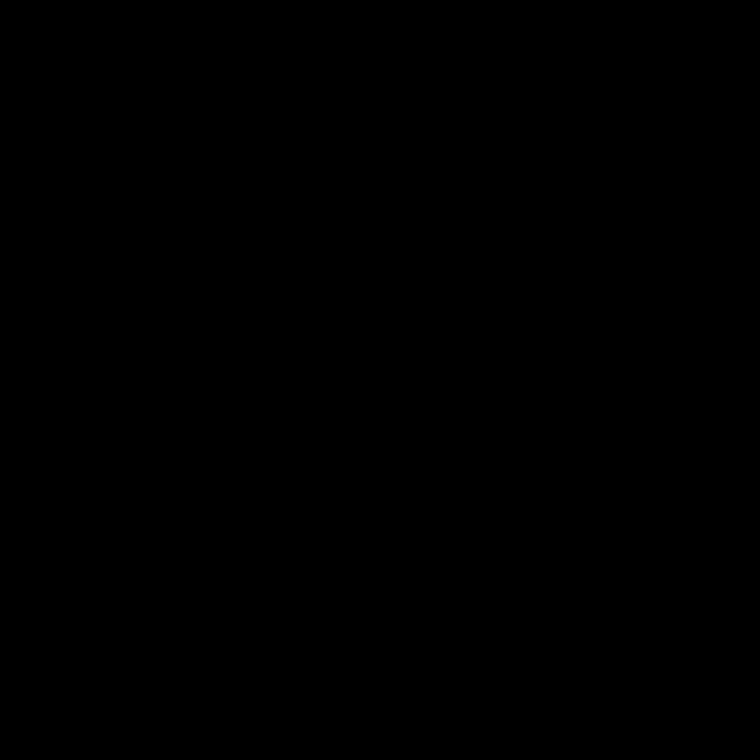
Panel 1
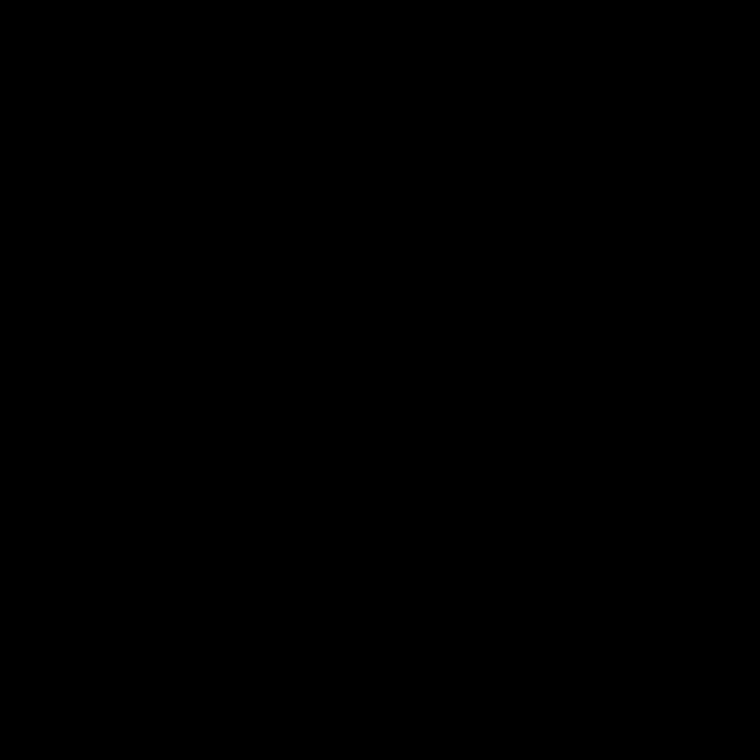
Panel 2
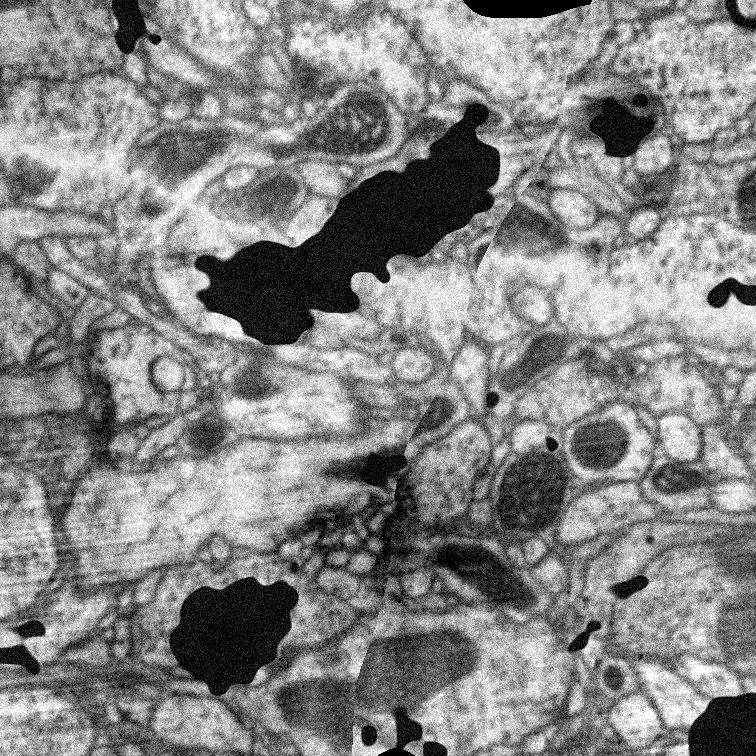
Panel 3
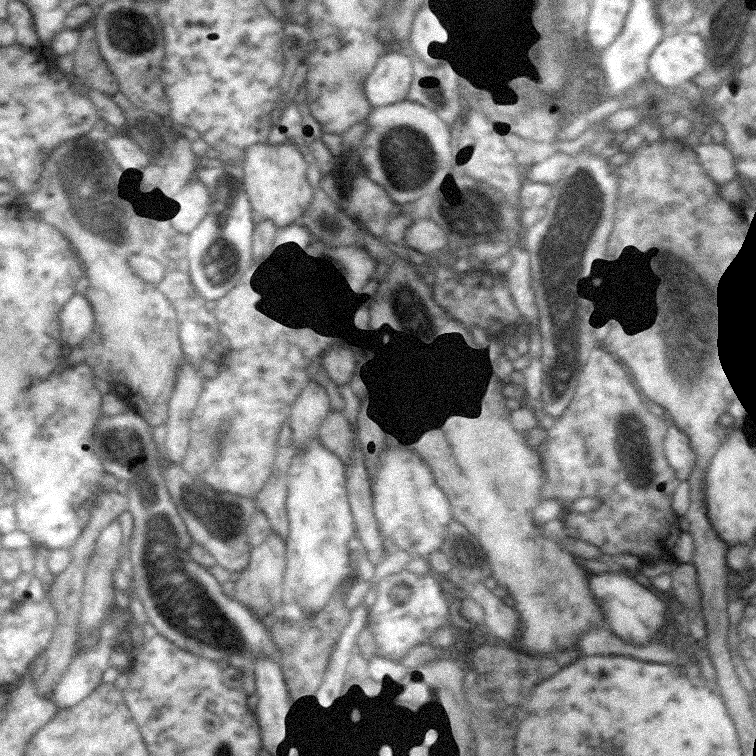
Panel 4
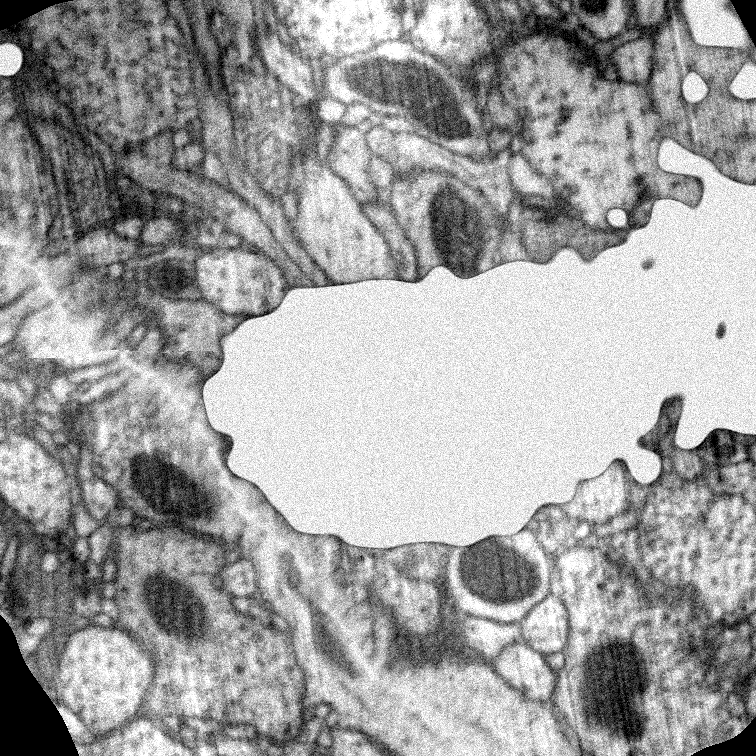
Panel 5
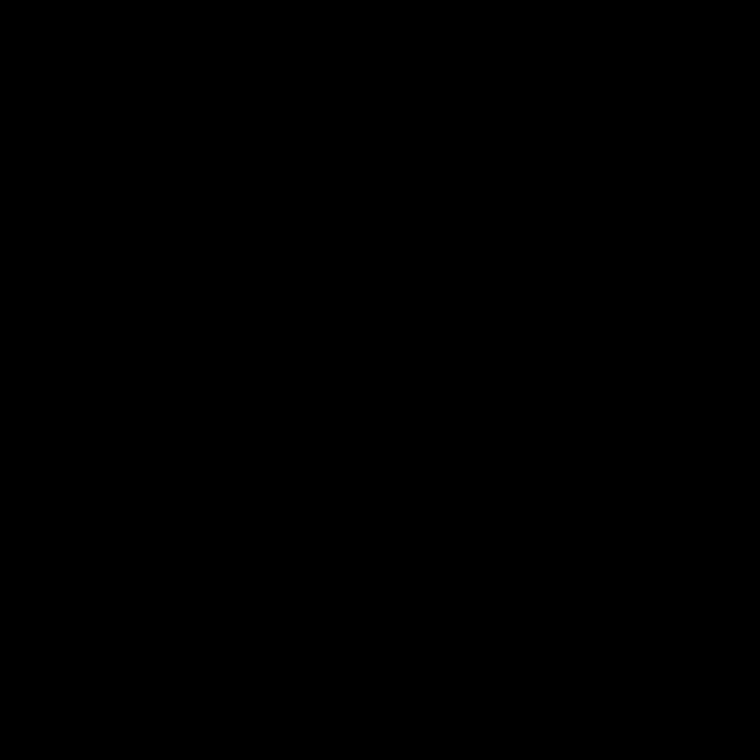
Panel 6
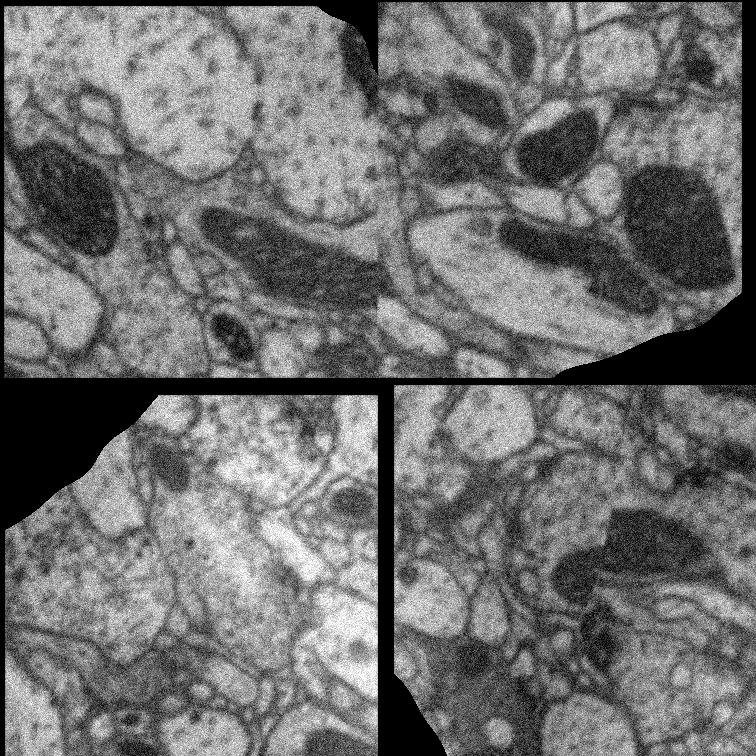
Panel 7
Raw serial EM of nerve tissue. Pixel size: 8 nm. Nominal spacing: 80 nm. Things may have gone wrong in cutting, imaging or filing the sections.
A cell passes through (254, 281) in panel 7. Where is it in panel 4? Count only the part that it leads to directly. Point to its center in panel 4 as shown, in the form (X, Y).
(135, 346)

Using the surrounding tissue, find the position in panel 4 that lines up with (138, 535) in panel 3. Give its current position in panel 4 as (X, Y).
(564, 587)

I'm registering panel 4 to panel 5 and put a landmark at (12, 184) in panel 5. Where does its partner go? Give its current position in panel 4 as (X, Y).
(555, 729)

